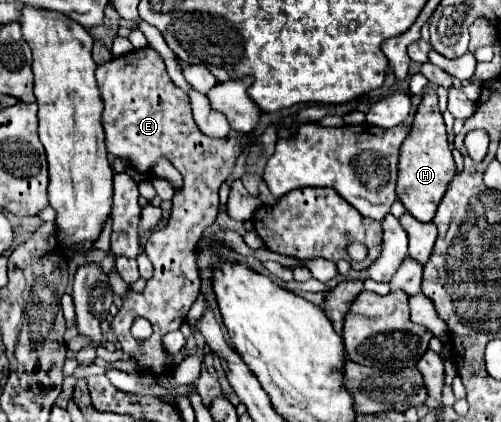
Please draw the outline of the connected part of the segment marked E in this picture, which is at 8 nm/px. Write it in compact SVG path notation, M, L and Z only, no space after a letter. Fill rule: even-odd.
M151 47L97 65L95 77L101 89L101 99L105 101L103 125L107 131L107 151L125 159L137 173L146 174L155 167L155 161L169 159L183 175L183 187L173 197L173 217L169 217L165 227L153 231L145 245L145 253L151 259L155 273L147 281L143 293L127 293L123 309L111 321L111 331L121 343L121 349L131 353L143 371L161 375L169 369L169 357L161 345L161 337L185 323L187 311L199 295L201 277L195 253L197 241L203 229L217 219L217 191L233 171L233 165L243 151L243 143L237 139L211 139L197 127L187 93L169 79L161 55ZM135 317L145 317L153 325L153 335L143 345L139 345L129 331Z

